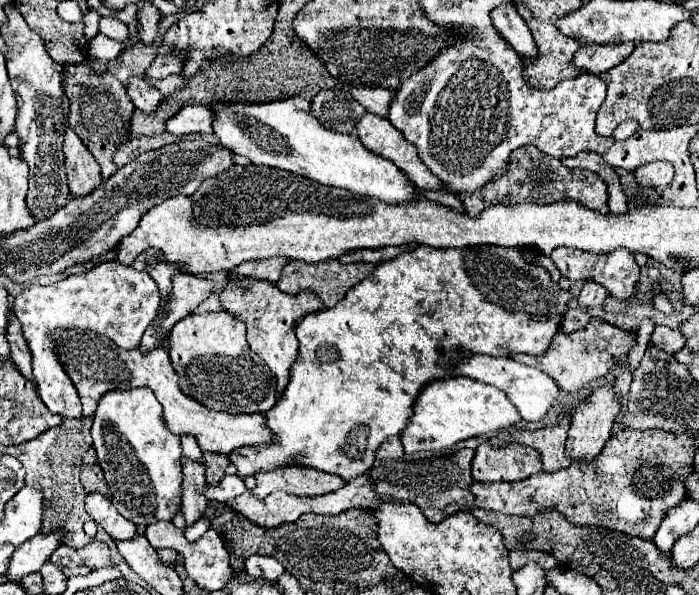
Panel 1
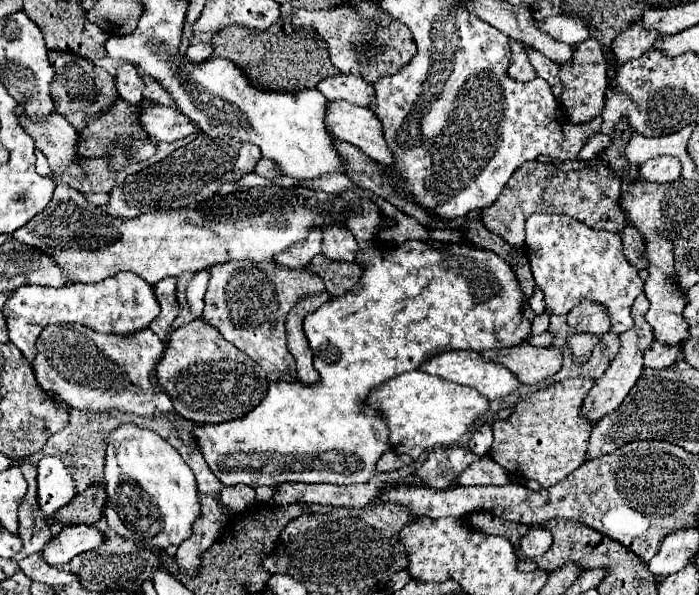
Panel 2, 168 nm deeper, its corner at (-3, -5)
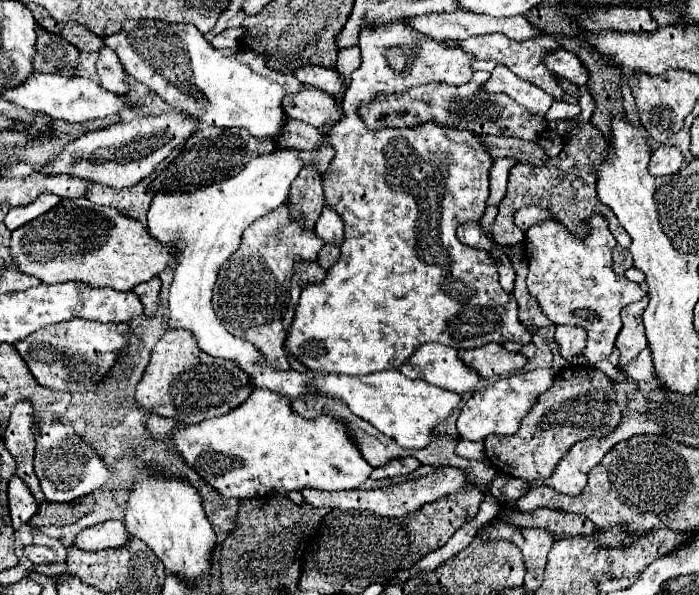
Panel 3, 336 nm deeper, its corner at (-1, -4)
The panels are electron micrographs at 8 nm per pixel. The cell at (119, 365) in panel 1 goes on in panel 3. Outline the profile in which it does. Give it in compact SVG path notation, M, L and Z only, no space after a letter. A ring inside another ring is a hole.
M74 318L68 322L52 324L36 330L28 338L20 340L14 348L28 364L32 376L40 386L58 392L90 392L112 370L120 352L128 346L128 324L100 324L92 320Z

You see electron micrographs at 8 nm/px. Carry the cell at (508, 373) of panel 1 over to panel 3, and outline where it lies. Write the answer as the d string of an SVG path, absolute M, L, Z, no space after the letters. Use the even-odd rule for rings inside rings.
M424 344L416 350L416 356L412 356L402 368L400 372L408 378L420 378L420 380L428 380L428 384L458 392L458 394L466 394L476 390L478 382L482 380L478 372L470 370L458 356L458 350L452 346L444 346L444 344Z

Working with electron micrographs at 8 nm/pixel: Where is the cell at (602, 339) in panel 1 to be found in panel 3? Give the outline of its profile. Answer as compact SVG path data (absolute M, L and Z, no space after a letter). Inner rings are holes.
M486 344L472 350L460 350L460 358L482 378L502 378L522 372L530 362L522 352L508 352L502 344Z

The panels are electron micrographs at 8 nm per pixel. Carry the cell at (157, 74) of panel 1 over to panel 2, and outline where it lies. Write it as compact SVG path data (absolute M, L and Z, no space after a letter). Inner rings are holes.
M196 43L196 45L188 47L186 57L190 57L190 61L204 61L212 55L212 51L214 51L212 43Z

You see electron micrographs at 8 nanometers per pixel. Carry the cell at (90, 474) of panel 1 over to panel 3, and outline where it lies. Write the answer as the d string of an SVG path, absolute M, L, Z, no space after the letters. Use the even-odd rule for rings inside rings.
M82 496L80 500L72 500L72 504L52 504L52 502L42 502L36 516L30 518L30 526L66 526L78 522L82 516L86 516L94 508L94 498L92 496Z

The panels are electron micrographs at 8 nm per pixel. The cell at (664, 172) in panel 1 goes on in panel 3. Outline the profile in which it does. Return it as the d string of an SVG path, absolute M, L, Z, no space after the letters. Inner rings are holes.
M662 144L656 150L652 150L648 172L652 176L668 176L668 174L676 174L680 166L682 166L682 154L674 146Z

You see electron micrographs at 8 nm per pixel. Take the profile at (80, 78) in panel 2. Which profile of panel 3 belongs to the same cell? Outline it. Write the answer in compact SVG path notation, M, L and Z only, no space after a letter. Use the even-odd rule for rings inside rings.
M36 28L36 60L34 66L44 74L60 74L60 76L76 76L76 64L80 64L80 52L70 42L60 36L46 32L44 28Z

